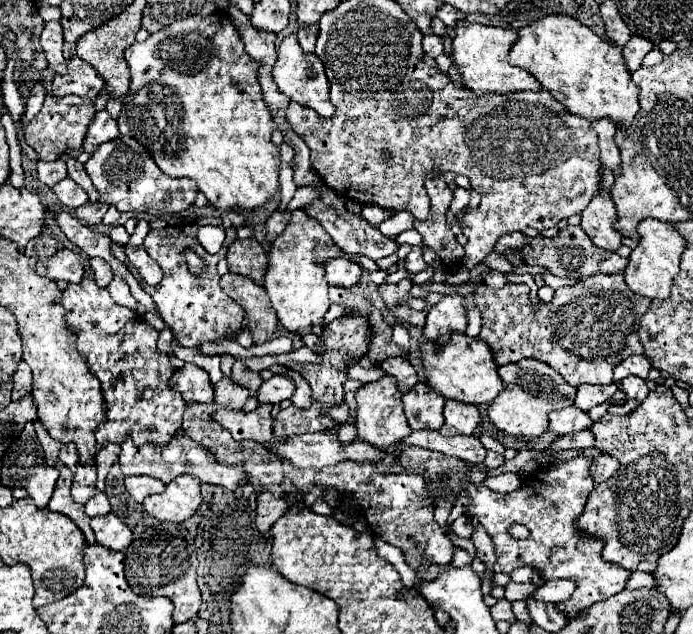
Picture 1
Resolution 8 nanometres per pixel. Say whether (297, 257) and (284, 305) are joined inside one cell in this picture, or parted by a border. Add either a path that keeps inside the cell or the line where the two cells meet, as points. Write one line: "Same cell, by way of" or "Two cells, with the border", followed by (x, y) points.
Same cell, by way of (300, 284)

